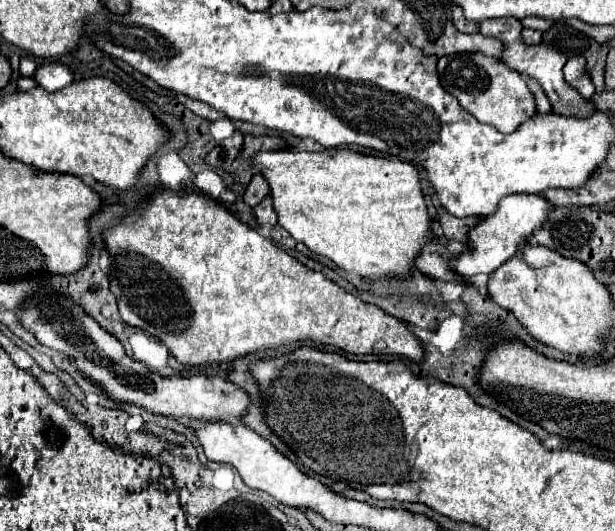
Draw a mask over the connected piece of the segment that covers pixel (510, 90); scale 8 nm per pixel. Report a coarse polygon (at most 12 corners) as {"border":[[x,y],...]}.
{"border":[[478,54],[438,60],[466,112],[512,132],[536,112],[522,76]]}

